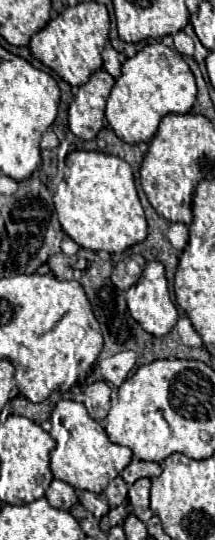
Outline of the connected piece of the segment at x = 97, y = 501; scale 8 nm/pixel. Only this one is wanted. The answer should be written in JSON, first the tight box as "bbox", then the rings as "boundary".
{"bbox":[77,491,109,519],"boundary":[[[77,491],[79,495],[79,503],[91,511],[97,519],[101,519],[103,515],[109,513],[109,505],[105,501],[105,495],[97,495],[97,493],[91,493],[91,491]]]}

